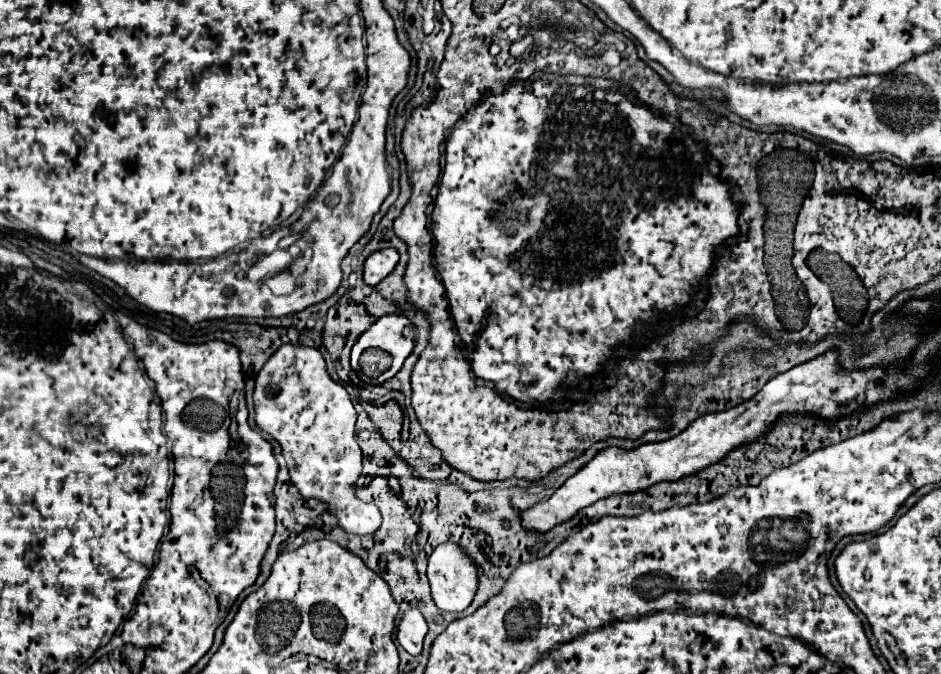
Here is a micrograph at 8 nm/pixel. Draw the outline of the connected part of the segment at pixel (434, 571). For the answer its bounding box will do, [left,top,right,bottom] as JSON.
[428,542,478,612]

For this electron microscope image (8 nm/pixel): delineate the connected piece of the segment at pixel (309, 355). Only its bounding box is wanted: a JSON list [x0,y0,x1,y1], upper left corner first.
[254,344,382,536]

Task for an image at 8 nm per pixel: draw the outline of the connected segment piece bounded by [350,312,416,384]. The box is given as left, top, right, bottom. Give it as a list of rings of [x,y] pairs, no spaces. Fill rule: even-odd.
[[[394,312],[394,314],[386,314],[382,318],[378,318],[354,344],[352,348],[352,368],[354,372],[360,370],[360,354],[370,348],[370,346],[378,346],[386,352],[390,352],[394,356],[394,362],[390,366],[388,372],[384,372],[378,378],[368,378],[368,376],[360,376],[364,382],[370,384],[382,384],[384,380],[394,378],[394,374],[402,368],[404,360],[412,354],[416,344],[416,328],[410,322],[410,318],[406,318],[402,312]]]

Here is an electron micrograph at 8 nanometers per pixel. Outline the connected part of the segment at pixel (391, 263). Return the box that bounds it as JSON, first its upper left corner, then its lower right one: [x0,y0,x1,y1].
[364,248,400,286]

